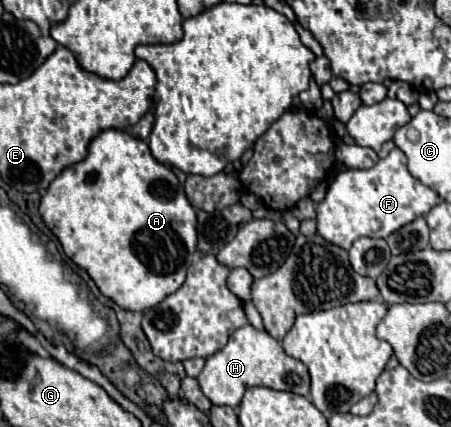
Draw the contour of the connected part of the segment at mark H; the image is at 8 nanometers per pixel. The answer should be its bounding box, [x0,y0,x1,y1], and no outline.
[198,326,310,408]

